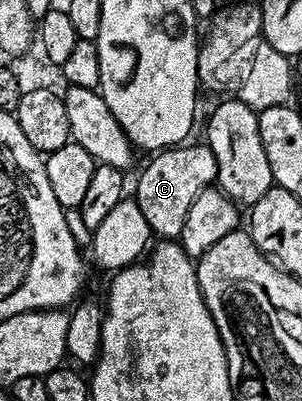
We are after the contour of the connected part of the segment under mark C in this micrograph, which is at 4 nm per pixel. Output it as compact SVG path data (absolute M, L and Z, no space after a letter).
M179 144L171 146L169 150L157 151L138 178L138 207L140 212L144 212L144 220L148 220L151 235L162 240L181 239L192 200L196 200L202 190L213 187L218 177L216 156L210 151L209 145L190 145Z

